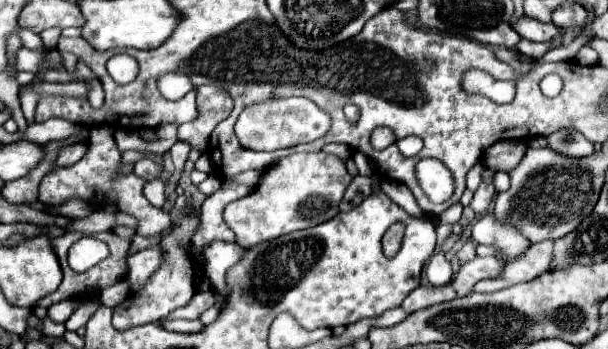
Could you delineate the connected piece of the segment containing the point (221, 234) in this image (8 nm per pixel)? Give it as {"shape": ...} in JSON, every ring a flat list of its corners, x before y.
{"shape":[[237,184,229,186,229,188,223,188,223,190,217,190,215,194,211,194,203,206,201,206,201,224,199,228,195,230,191,242,193,246,199,250,199,256,195,256,195,260,203,260,201,258,201,250,207,242,211,240,225,240,225,242,235,242,235,236,233,236,233,230,223,222,223,210,229,202,241,198,241,196,247,196,251,192,251,188,237,188]]}

